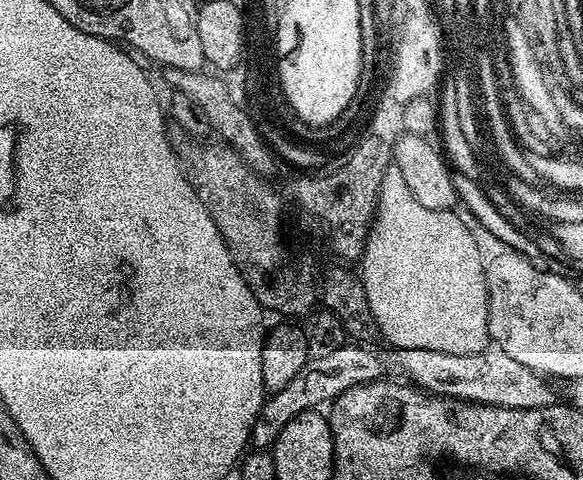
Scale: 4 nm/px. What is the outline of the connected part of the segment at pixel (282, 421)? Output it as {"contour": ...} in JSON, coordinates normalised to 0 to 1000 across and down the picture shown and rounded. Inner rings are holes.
{"contour":[[[592,717],[554,746],[532,746],[521,758],[518,771],[504,783],[503,794],[496,802],[487,804],[477,817],[465,819],[455,831],[451,846],[446,850],[446,865],[432,890],[431,923],[441,935],[458,935],[465,931],[477,904],[482,902],[484,890],[491,888],[499,871],[509,869],[515,860],[540,856],[544,850],[568,840],[593,813],[611,802],[636,798],[642,792],[672,783],[676,775],[696,779],[702,785],[696,788],[712,806],[739,823],[765,825],[768,831],[799,833],[803,840],[854,844],[871,852],[923,852],[938,850],[955,840],[957,833],[957,825],[954,825],[949,808],[942,802],[945,798],[928,777],[895,760],[868,738],[866,731],[852,725],[837,725],[828,735],[813,740],[772,740],[758,731],[724,729],[722,725],[662,725],[662,731],[647,735],[621,717]]]}

